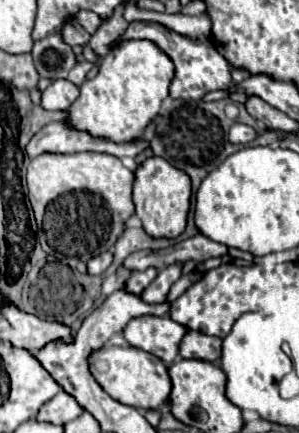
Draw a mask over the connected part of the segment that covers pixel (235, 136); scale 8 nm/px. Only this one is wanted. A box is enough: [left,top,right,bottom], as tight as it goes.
[229,124,257,144]

